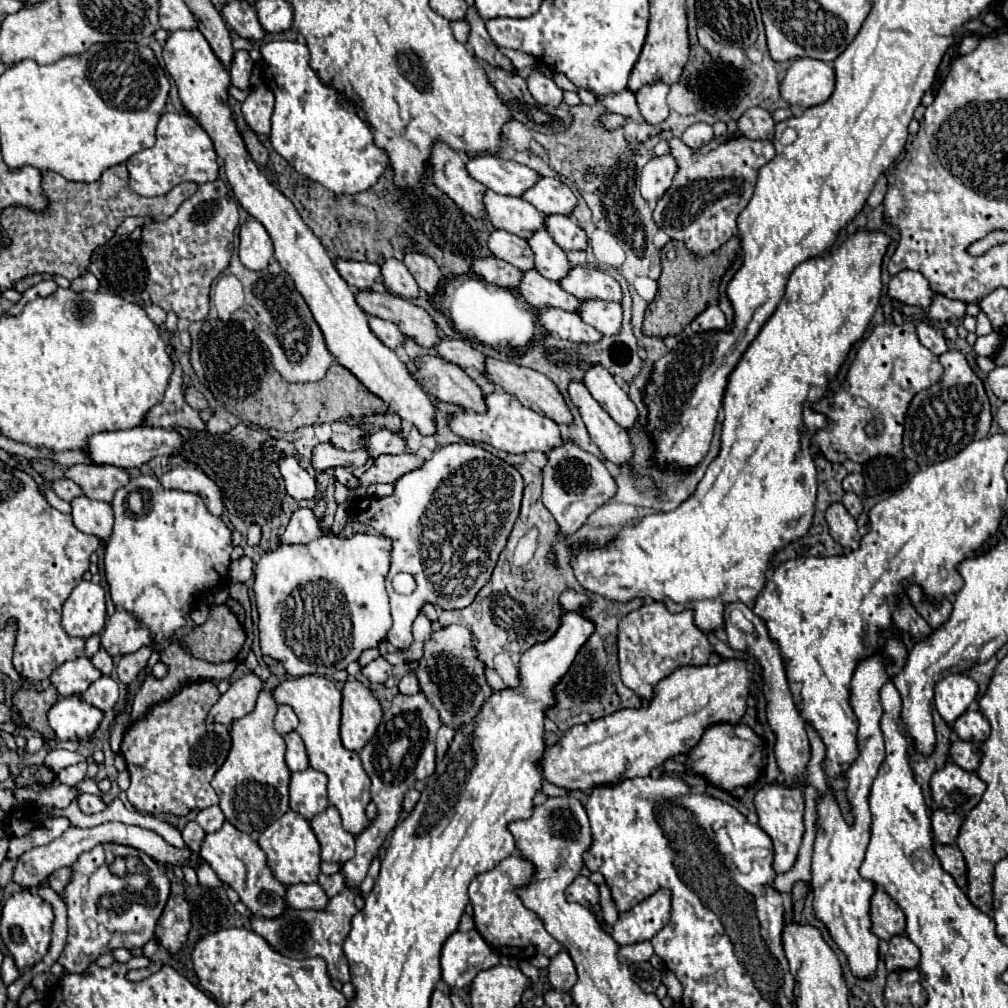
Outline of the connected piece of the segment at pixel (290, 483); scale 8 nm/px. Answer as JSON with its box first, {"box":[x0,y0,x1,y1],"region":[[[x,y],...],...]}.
{"box":[265,453,317,501],"region":[[[265,453],[267,459],[279,463],[281,475],[285,479],[287,493],[301,501],[301,499],[313,499],[317,495],[317,481],[313,475],[309,475],[293,457],[279,457],[277,453]]]}

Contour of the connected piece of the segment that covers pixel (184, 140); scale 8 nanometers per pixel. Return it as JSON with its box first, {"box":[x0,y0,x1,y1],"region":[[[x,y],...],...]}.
{"box":[127,113,219,197],"region":[[[163,113],[157,123],[157,143],[127,159],[131,189],[143,197],[157,197],[171,191],[175,185],[191,181],[197,185],[215,181],[219,175],[217,153],[211,137],[191,115]]]}

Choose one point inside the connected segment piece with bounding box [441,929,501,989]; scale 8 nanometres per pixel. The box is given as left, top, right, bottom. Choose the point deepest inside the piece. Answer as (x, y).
(456, 971)

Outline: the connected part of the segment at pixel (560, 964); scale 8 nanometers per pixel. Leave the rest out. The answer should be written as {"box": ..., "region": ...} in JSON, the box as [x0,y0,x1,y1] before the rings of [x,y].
{"box":[549,951,577,991],"region":[[[559,951],[549,965],[549,983],[555,991],[571,991],[577,981],[575,965],[567,951]]]}

